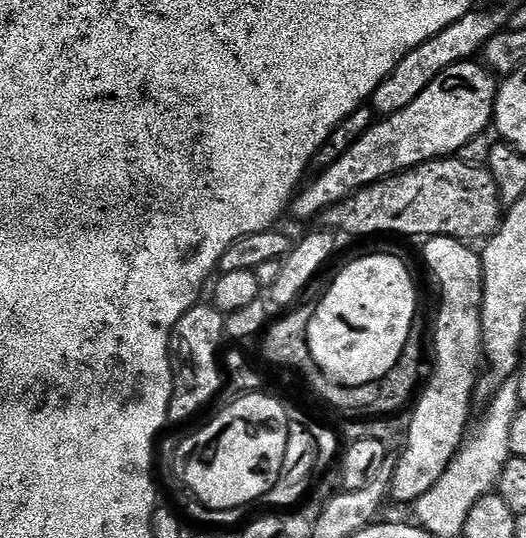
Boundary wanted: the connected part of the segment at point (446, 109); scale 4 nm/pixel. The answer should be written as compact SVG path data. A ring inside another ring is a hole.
M476 60L447 67L447 71L435 75L407 107L378 120L342 157L335 159L331 167L320 170L314 181L306 180L296 190L291 213L301 221L320 218L332 205L350 197L357 189L382 181L384 177L394 177L424 161L452 158L467 139L475 139L475 135L490 128L498 88L498 78Z

